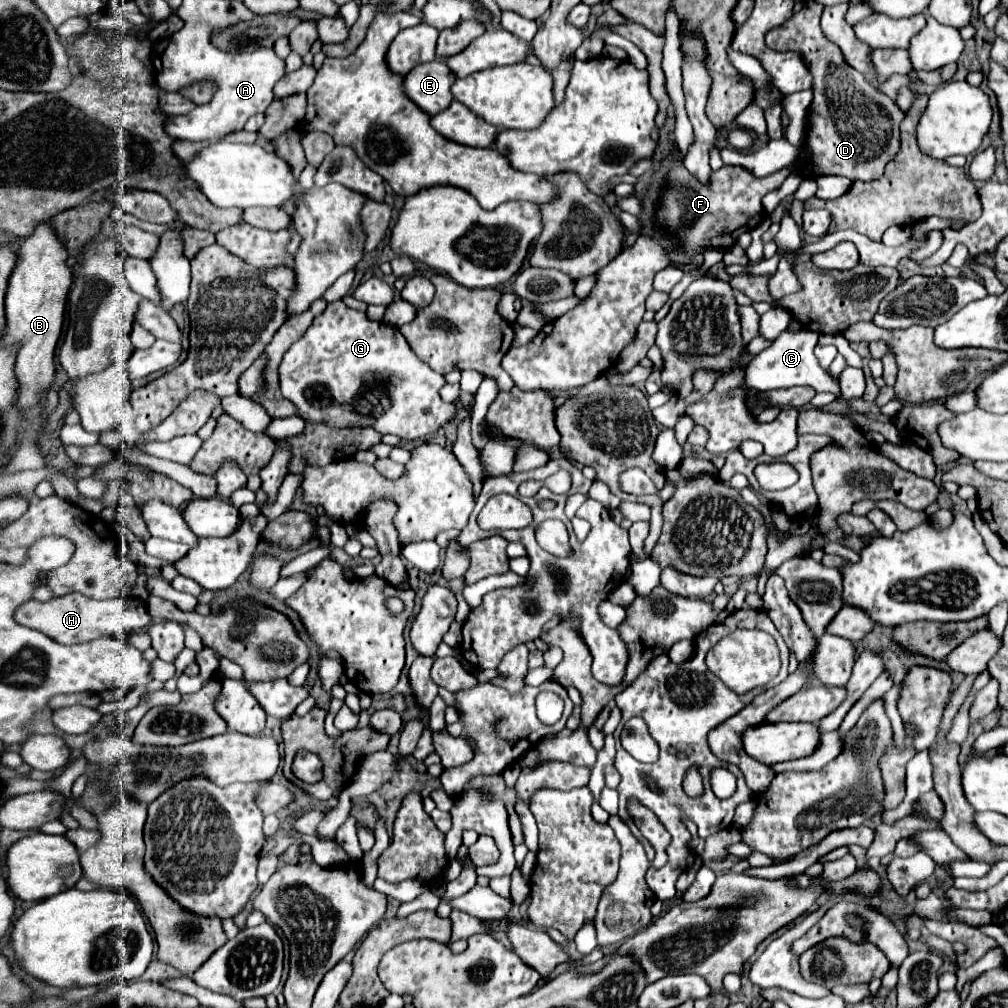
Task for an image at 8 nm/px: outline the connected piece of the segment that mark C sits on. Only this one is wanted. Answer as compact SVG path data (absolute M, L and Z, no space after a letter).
M788 329L784 333L780 333L780 337L774 341L772 347L768 347L766 351L762 351L760 355L756 355L748 369L746 369L746 385L750 389L756 391L772 391L772 389L790 389L790 387L812 387L816 393L828 391L832 393L836 399L840 397L840 385L836 379L832 379L830 375L826 375L822 371L822 367L818 365L816 357L814 357L814 347L818 343L818 333L812 333L808 329L802 329L800 333L788 333Z

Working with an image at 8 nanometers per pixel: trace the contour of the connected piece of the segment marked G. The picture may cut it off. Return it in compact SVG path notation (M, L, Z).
M334 301L334 303L328 303L328 307L324 309L324 313L320 313L318 317L314 317L314 323L308 327L308 331L286 351L280 367L278 367L278 373L280 373L280 391L282 395L292 401L298 409L298 417L308 421L308 423L326 423L326 425L332 425L332 427L372 427L376 429L378 433L392 433L392 435L398 435L400 439L404 441L416 441L416 439L426 439L428 435L434 435L444 423L452 421L454 415L456 415L456 405L454 403L444 403L438 395L440 387L444 385L444 377L434 373L424 361L420 361L414 351L410 349L410 345L406 343L404 335L392 327L392 325L386 325L386 323L378 323L378 321L370 321L366 317L366 313L362 311L354 311L354 309L348 309L342 301Z

